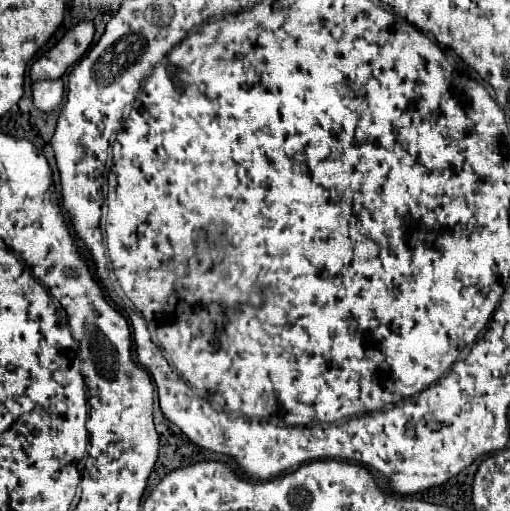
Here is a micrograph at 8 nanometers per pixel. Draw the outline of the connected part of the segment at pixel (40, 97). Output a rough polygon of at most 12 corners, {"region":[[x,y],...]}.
{"region":[[44,80],[32,86],[34,106],[52,112],[64,96],[62,80]]}

